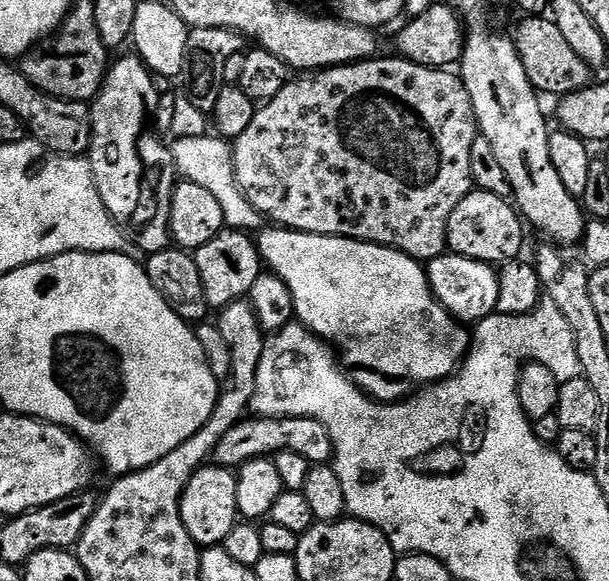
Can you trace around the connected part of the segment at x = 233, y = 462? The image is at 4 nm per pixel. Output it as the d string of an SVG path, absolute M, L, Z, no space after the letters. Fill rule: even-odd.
M247 416L220 443L214 448L213 464L220 465L224 469L237 470L244 463L248 463L257 457L273 458L280 451L292 451L296 455L304 455L312 463L326 463L333 458L334 444L330 442L328 431L324 423L307 417L259 417Z

